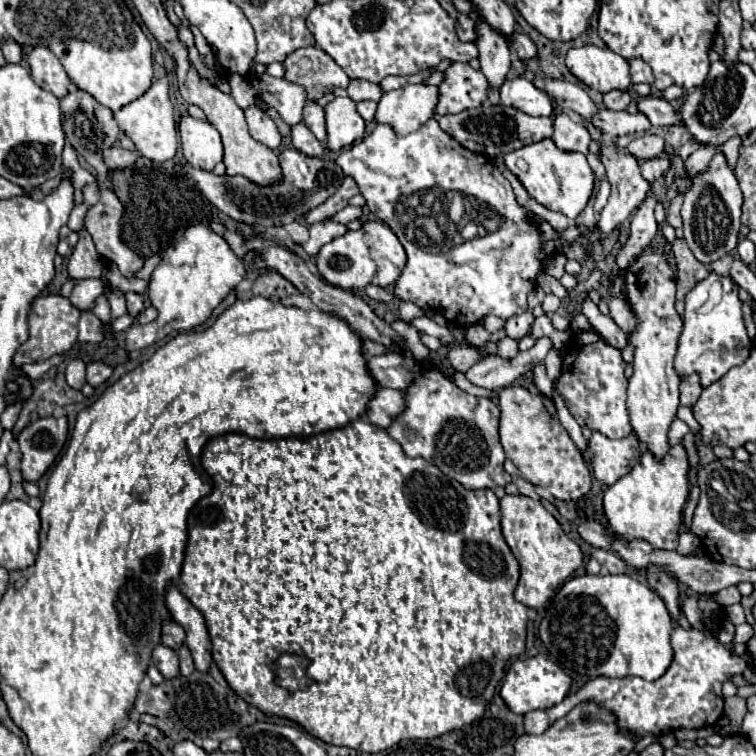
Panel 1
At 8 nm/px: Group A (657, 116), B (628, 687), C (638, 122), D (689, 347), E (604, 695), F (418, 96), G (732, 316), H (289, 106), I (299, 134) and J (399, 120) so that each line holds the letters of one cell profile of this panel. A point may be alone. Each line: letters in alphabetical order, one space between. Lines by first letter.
A
B E
C
D G
F J
H
I

